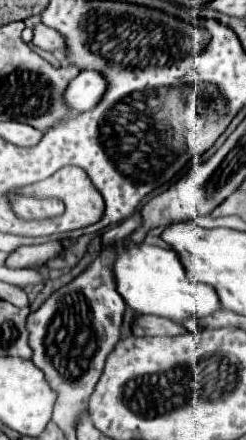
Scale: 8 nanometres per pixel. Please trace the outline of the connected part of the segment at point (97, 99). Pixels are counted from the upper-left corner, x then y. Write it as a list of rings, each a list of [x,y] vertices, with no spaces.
[[[81,71],[67,87],[65,101],[73,113],[91,111],[101,103],[107,91],[107,79],[99,71]]]

